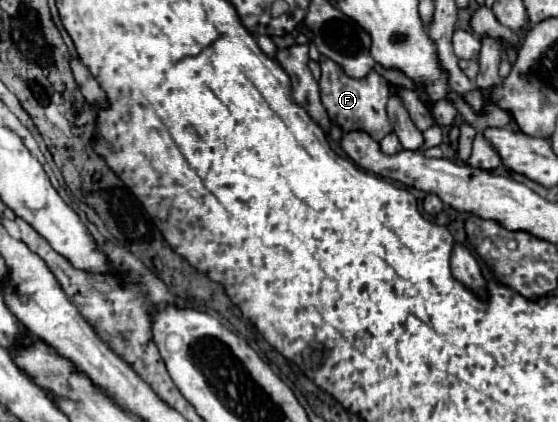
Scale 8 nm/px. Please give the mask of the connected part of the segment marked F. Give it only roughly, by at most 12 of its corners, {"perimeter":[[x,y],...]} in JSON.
{"perimeter":[[321,55],[321,101],[345,133],[375,141],[393,131],[389,83],[353,79]]}

